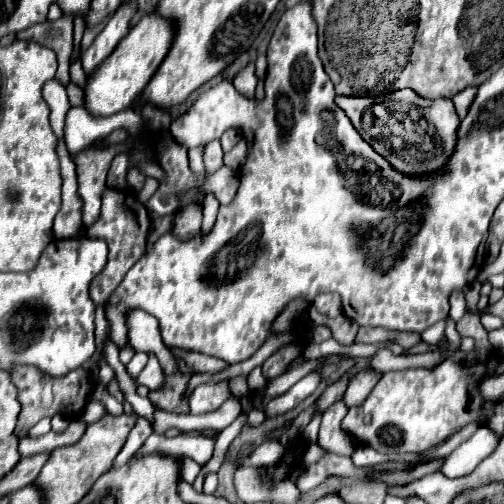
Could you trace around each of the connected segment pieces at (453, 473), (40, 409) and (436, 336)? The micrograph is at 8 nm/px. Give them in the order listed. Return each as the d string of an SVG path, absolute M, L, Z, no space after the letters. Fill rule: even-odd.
M486 426L478 428L466 442L462 442L450 456L444 458L440 472L446 478L460 478L470 474L486 456L494 452L498 446L498 438Z
M16 366L10 374L12 374L12 380L18 388L18 400L22 404L22 410L20 410L20 416L18 416L18 426L16 426L18 438L26 436L30 426L34 426L38 420L42 420L46 416L52 418L56 414L68 414L68 412L70 412L70 416L76 416L84 408L84 404L88 402L88 392L94 390L92 378L88 380L88 374L82 368L72 370L64 378L46 376L34 366ZM68 404L70 404L70 408L68 408Z
M442 320L442 322L438 322L436 326L432 326L432 328L424 330L424 332L420 334L420 340L422 340L422 342L426 342L426 344L436 344L442 336L444 336L444 320Z

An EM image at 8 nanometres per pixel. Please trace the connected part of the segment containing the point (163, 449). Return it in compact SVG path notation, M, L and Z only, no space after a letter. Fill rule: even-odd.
M152 434L146 444L138 450L138 454L148 454L148 452L160 452L160 454L170 454L170 456L188 456L200 466L204 466L214 452L214 440L212 438L202 438L196 434L178 434L176 438L166 438L160 434Z

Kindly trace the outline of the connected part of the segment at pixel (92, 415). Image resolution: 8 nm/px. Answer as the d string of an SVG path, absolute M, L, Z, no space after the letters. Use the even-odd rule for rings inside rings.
M88 402L88 404L86 404L86 408L84 408L84 412L80 412L78 420L86 422L86 424L92 424L94 420L102 418L104 414L106 414L106 410L104 410L104 406L102 406L102 404L98 404L98 402Z

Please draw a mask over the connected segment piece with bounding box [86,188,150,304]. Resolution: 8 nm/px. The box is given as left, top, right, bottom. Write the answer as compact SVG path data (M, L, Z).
M110 188L104 190L100 220L86 230L86 236L90 236L90 238L96 236L96 238L106 240L108 248L110 248L106 268L92 280L92 286L90 286L90 298L94 300L94 304L104 304L108 300L108 296L118 288L118 284L126 276L126 272L140 260L140 256L146 250L148 228L150 228L148 212L132 194L120 192L120 190L110 190Z

